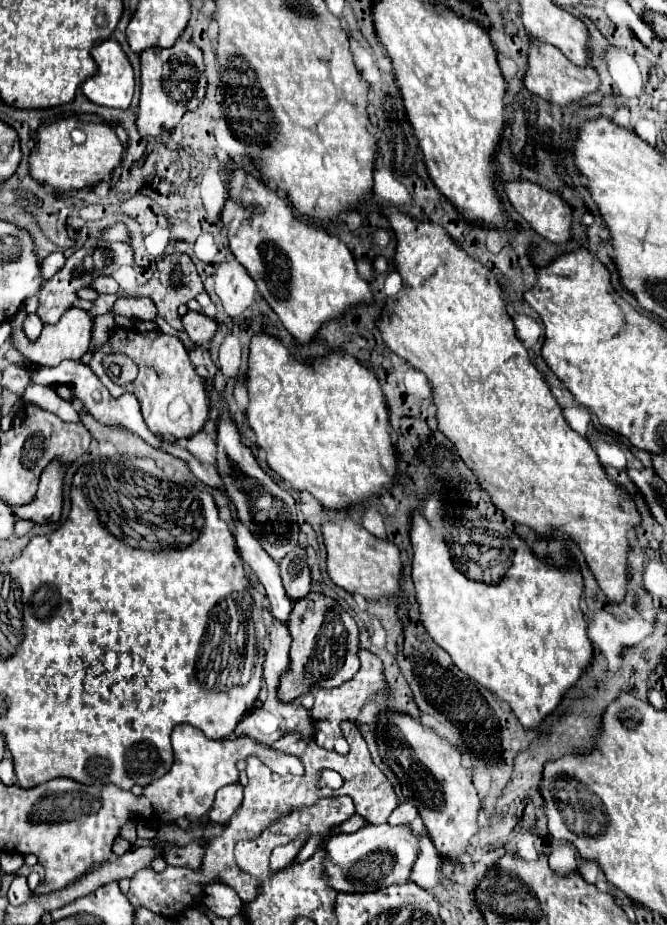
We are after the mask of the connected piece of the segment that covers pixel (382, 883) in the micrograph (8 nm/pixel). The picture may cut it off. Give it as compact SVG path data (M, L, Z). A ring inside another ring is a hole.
M366 825L354 833L334 835L326 845L330 863L326 863L328 881L334 889L346 893L378 891L394 883L406 883L420 851L420 835L412 833L410 825Z

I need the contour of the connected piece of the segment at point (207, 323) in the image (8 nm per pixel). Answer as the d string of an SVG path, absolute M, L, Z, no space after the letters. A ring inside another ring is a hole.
M188 311L182 317L182 325L184 325L184 331L188 333L190 341L196 343L196 345L202 345L202 343L210 341L216 333L216 327L218 327L214 319L206 317L200 311Z

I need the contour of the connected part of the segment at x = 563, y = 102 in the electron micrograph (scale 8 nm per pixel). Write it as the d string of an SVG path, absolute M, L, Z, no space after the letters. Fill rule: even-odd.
M532 41L532 47L528 51L528 73L524 77L524 85L530 93L542 97L544 101L548 101L552 105L570 107L570 105L578 103L580 99L584 99L584 97L588 97L600 89L600 75L596 73L594 67L574 65L556 47Z

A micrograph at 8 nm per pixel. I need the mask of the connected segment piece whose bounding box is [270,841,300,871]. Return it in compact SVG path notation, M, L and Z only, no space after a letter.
M296 841L296 843L290 843L290 845L284 845L284 847L278 847L278 849L272 853L270 867L272 867L274 871L282 869L284 865L288 865L288 863L290 863L290 861L296 857L298 849L300 849L300 841Z

